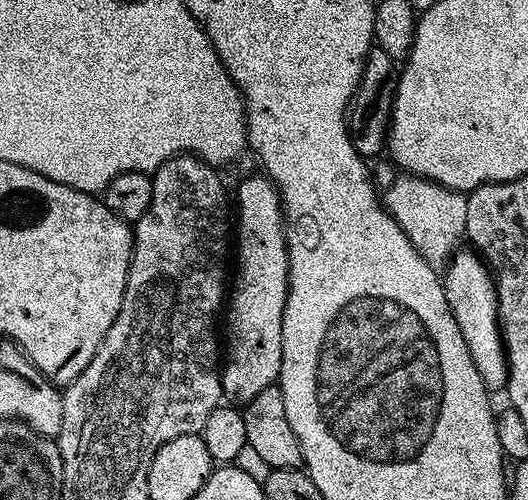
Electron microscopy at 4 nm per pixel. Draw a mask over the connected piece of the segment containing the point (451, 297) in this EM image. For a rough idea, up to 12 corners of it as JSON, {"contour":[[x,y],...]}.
{"contour":[[471,248],[442,274],[446,300],[489,391],[508,385],[496,283]]}

